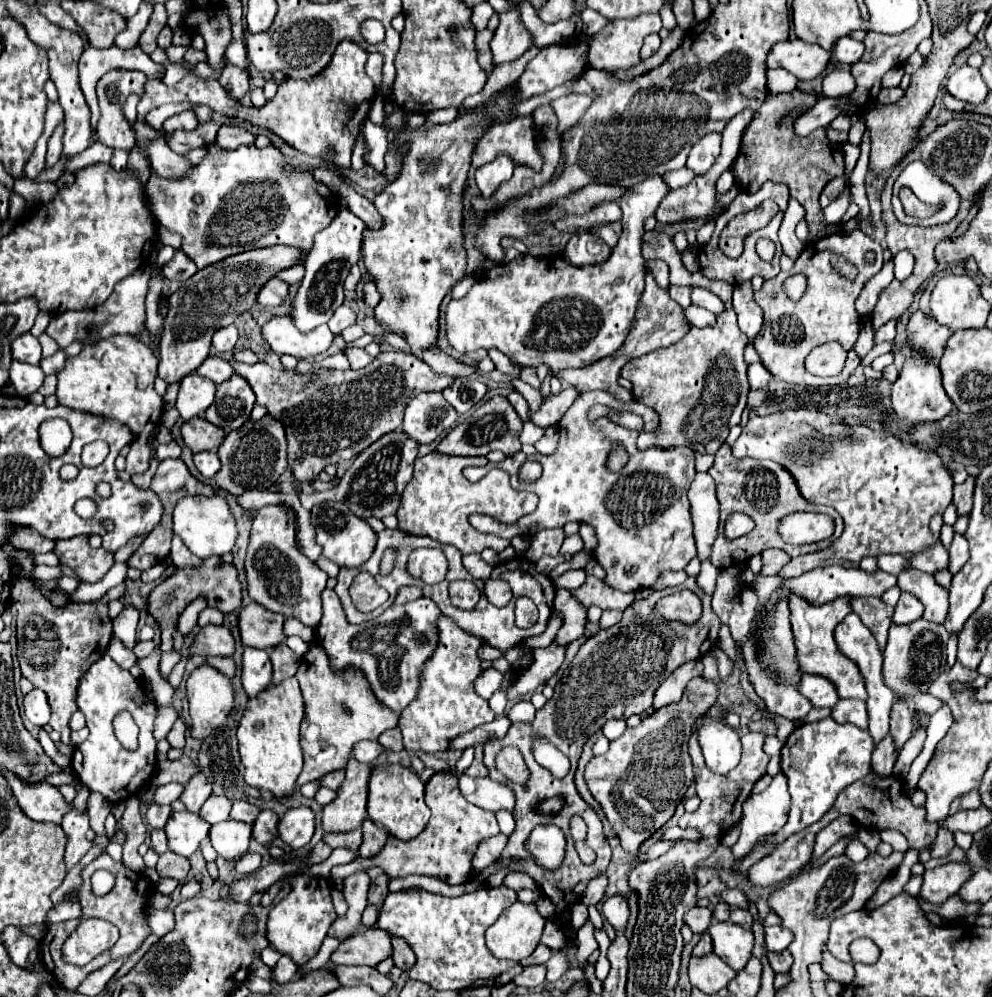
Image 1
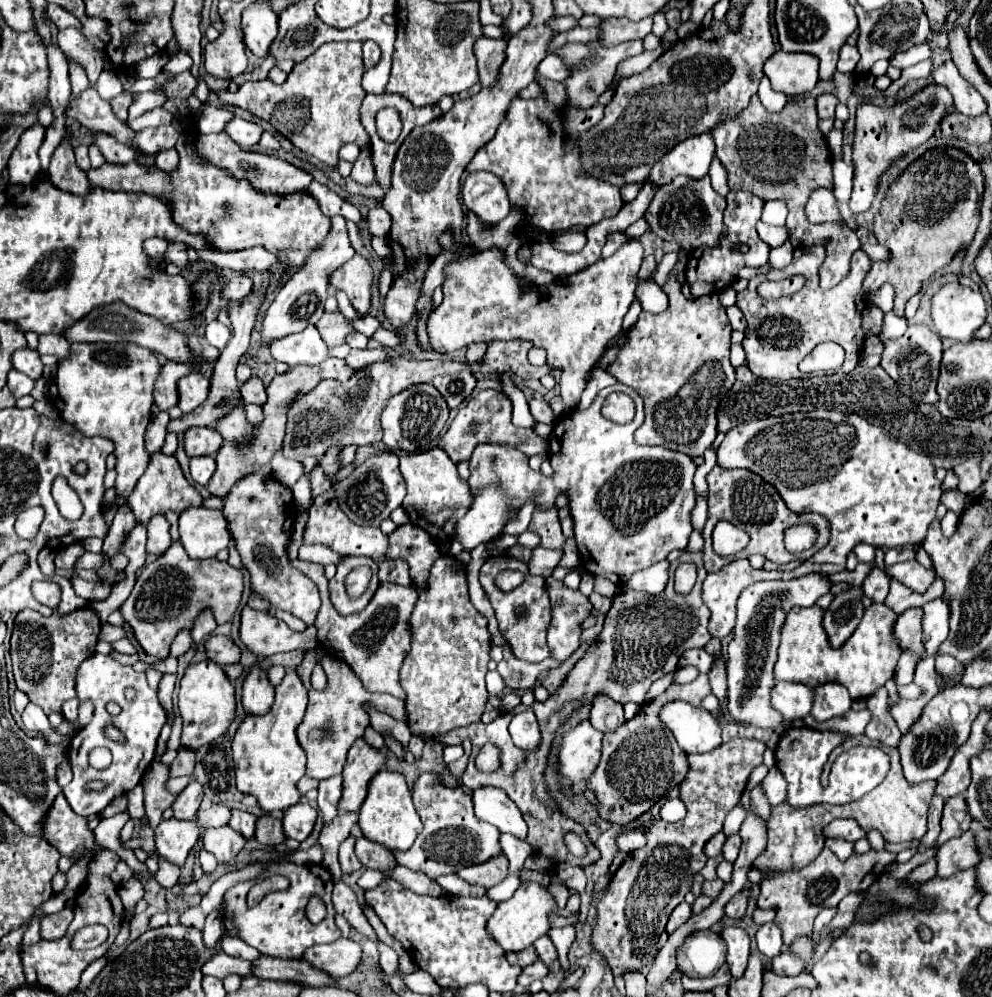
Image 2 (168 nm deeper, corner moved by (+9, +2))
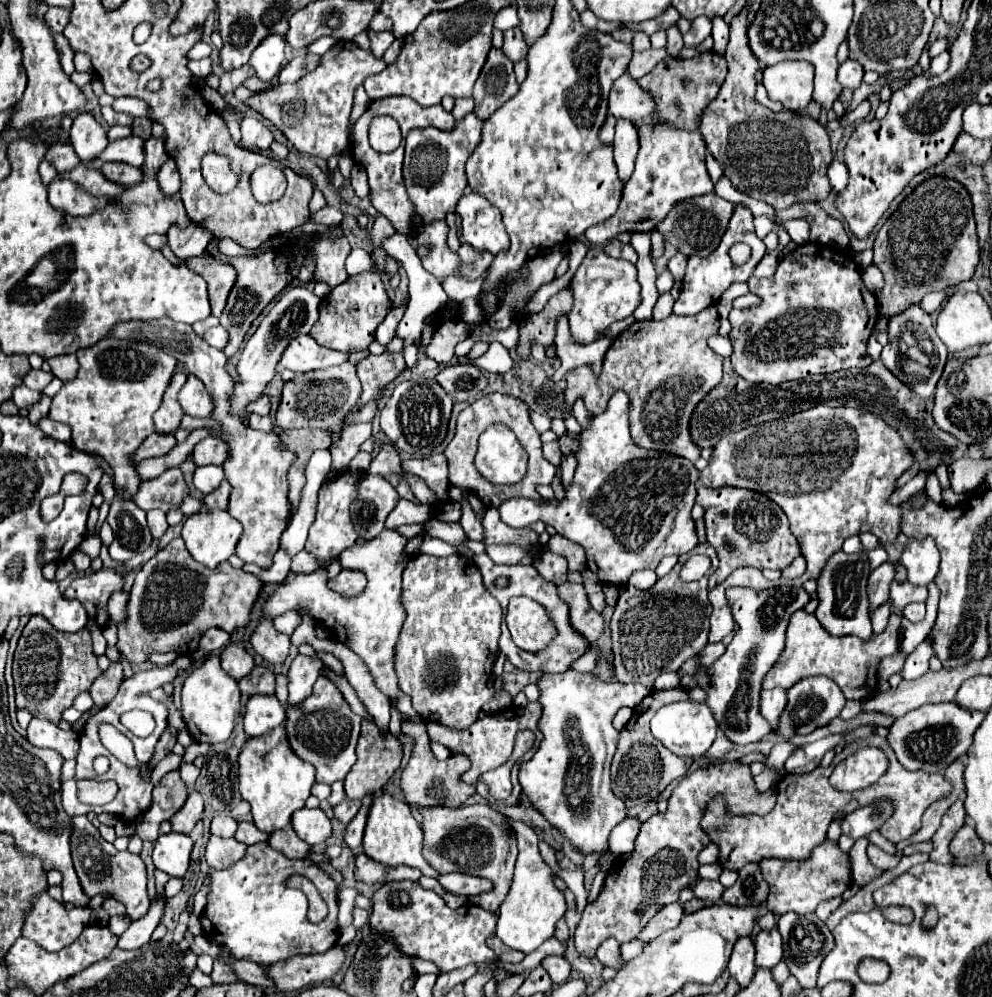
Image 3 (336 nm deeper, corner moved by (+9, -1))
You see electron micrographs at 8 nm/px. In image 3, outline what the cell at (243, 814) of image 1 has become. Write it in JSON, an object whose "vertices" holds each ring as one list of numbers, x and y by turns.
{"vertices":[[238,823,238,831,236,831,234,839,244,845,254,845,254,843,268,841,268,835,262,835,262,831,258,831,254,827,254,823]]}

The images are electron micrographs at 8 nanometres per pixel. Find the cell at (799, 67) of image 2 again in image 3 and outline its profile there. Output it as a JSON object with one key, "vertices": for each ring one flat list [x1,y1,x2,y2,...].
{"vertices":[[782,61,764,69,764,87,772,101,780,101,788,111,804,109,812,99,814,67,806,61]]}

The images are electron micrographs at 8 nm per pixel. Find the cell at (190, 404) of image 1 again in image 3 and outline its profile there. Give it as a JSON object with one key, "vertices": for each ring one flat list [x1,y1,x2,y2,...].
{"vertices":[[188,375,186,385,180,389,180,405,184,413,192,417,210,417,214,411,214,401,210,393,206,391,204,383,194,375]]}

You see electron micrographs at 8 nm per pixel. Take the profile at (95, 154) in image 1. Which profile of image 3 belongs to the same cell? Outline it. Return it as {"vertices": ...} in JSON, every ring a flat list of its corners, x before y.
{"vertices":[[58,143,58,145,50,145,44,159,56,167,58,173,62,171,70,171,72,167,76,167,80,163,78,155,74,153,70,143]]}

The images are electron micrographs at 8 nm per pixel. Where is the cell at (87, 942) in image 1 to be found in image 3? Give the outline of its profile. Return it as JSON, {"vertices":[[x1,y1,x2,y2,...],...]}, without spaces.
{"vertices":[[44,891,32,897,32,909,26,915,22,937,38,943,46,951,60,951,80,937,88,921,88,907,66,911,62,903,58,903]]}

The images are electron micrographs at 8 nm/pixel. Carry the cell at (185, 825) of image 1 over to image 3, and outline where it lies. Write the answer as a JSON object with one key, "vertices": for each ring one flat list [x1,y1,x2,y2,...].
{"vertices":[[168,833,156,839,152,857,156,869,168,873,170,877,182,879,188,871,190,853,192,853,192,839,188,835]]}

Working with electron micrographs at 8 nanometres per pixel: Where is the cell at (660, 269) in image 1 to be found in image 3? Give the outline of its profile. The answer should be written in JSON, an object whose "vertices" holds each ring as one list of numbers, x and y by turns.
{"vertices":[[708,307,706,311,700,311,694,317,670,315,668,319,662,319,662,321,652,321,652,319,640,321,640,323,636,321,634,325,630,325,622,335,618,335,612,341,610,349,604,355,600,375,594,375,590,365,576,367,568,373,566,401,574,403,576,399,582,399,588,413,592,417,596,417,606,411,608,401,616,391,624,391,630,397,628,419,630,419,630,433,632,433,634,443,642,449,666,451,672,455,686,457,694,463,700,457,700,449,694,447,694,443,690,443,688,421,690,421,690,415,692,415,696,403,702,401,702,395,706,395,706,391,716,387,718,381,722,379,722,357,718,353,714,353,706,343,708,337,714,335,716,331,718,331,716,307]]}

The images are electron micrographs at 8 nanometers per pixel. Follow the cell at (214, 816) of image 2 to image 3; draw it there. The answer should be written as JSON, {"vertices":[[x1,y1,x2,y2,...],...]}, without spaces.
{"vertices":[[216,815,216,817,212,819,210,831,212,831,212,835,216,835,216,837,234,837,236,827,238,827,236,819,232,819,232,817,228,817,228,815]]}

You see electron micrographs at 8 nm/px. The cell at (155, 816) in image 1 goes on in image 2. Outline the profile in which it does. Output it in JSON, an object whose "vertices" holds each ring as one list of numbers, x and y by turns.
{"vertices":[[152,762,148,766,146,778,142,782,144,786,144,806,146,806,146,816,150,820,150,826,156,828,158,822,162,820,162,812,172,806,174,796,166,792,164,782,168,780,168,766,160,762]]}

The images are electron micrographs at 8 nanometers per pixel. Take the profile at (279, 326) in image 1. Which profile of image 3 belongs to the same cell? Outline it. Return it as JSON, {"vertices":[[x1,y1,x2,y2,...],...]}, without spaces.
{"vertices":[[300,335,286,347,280,365,294,371,294,373,306,373,314,369,326,369,332,365,342,365,348,361,348,353,330,351,326,347,320,347,310,335]]}

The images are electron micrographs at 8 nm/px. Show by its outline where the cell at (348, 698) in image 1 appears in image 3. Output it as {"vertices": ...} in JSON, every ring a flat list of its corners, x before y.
{"vertices":[[326,677,314,683,312,695,300,705,286,709,286,737,292,751,316,767,316,781,332,785,348,775,356,763,356,743,360,735,360,715,356,715,340,689]]}

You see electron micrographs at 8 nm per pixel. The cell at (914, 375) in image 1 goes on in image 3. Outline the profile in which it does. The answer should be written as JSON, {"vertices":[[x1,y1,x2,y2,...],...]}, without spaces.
{"vertices":[[910,305,906,311,890,317,888,345,882,349,880,357,886,363,886,367,894,371,898,379,904,379,904,383,912,391,916,391,920,397,930,397,948,361,948,351,946,351,946,345,940,343,930,315,920,305]]}

